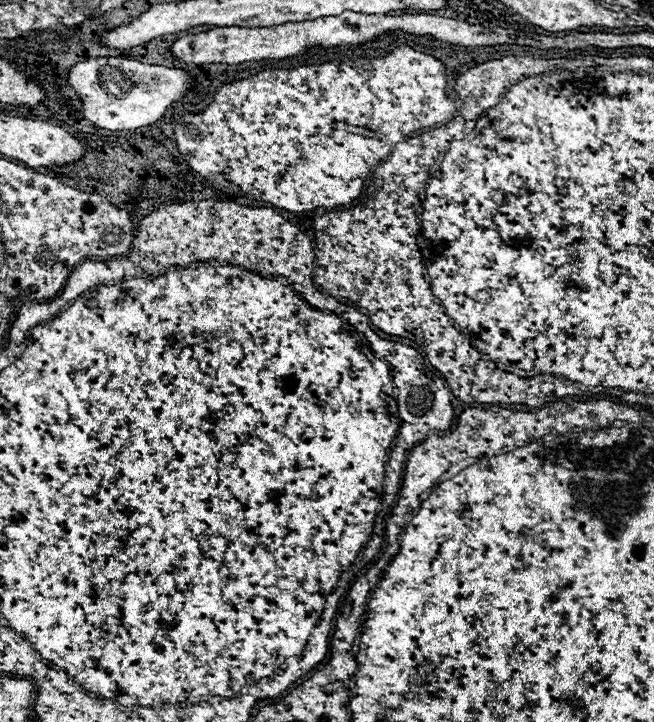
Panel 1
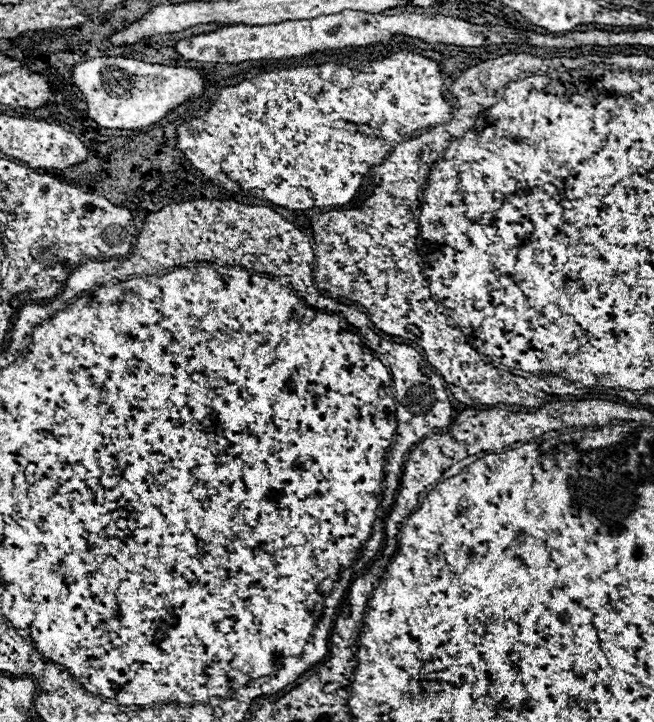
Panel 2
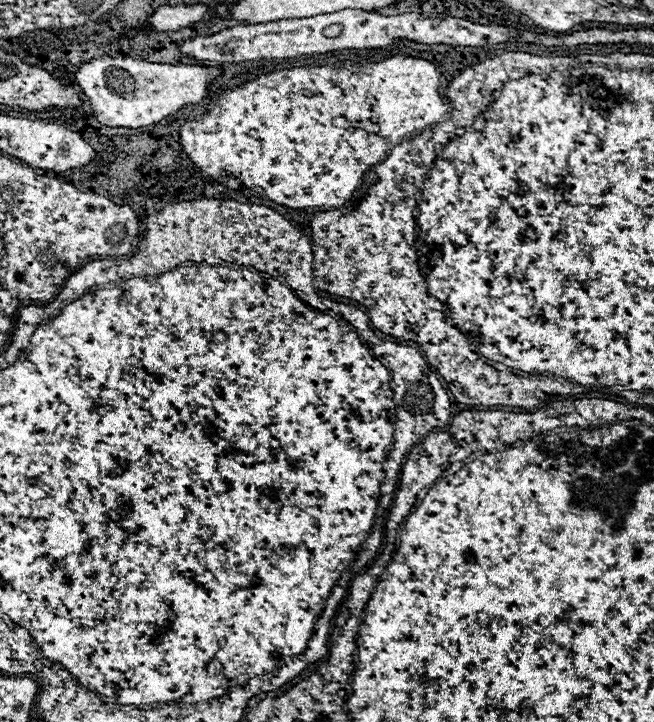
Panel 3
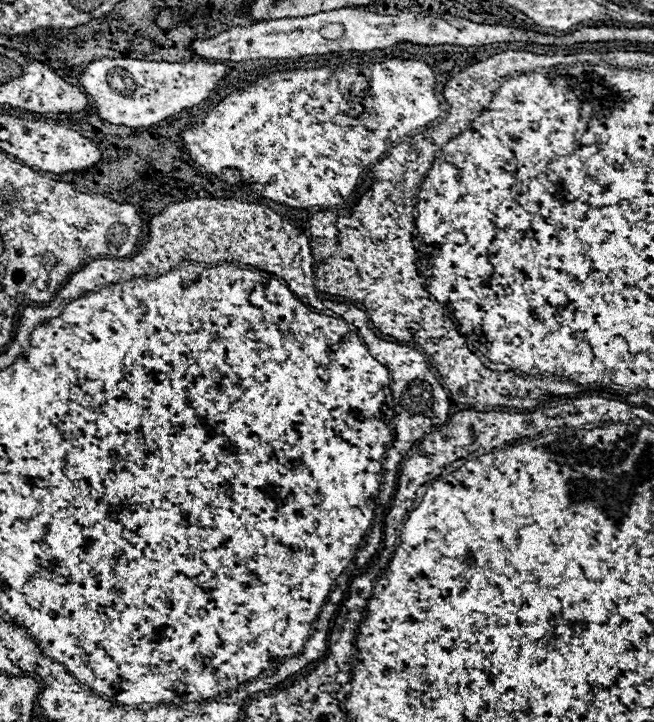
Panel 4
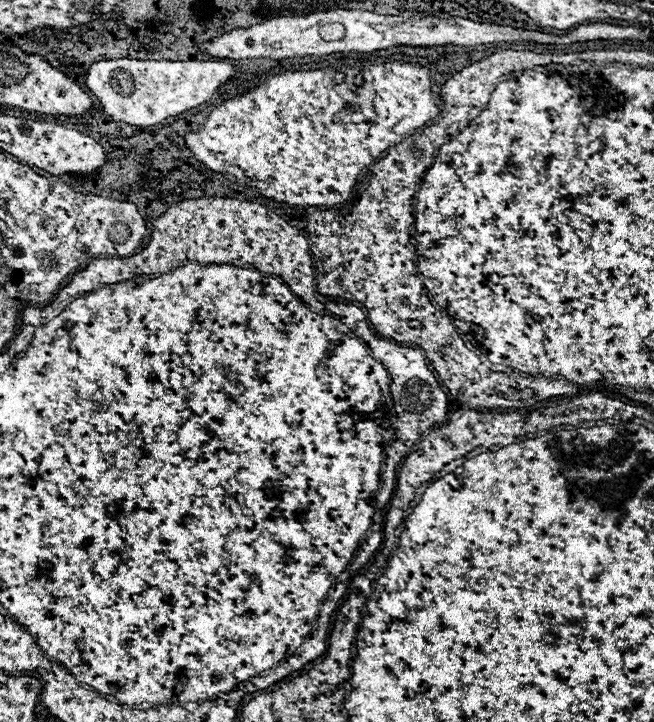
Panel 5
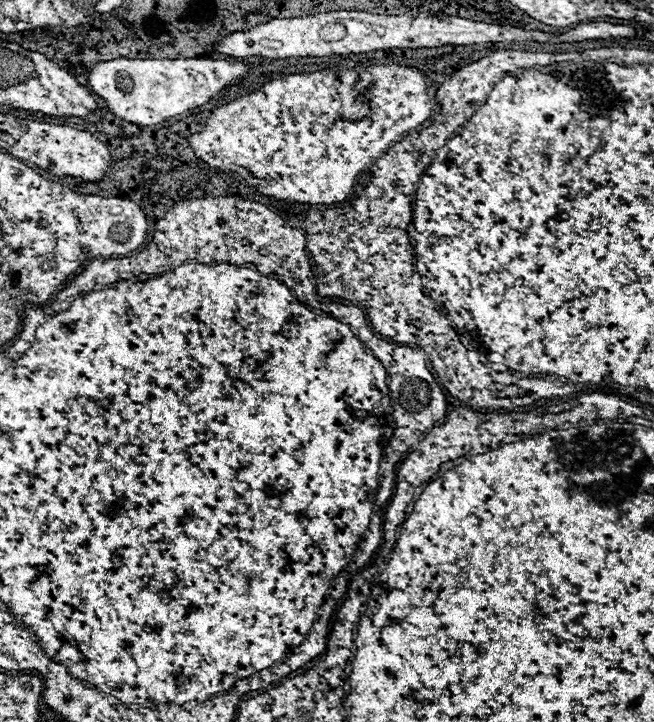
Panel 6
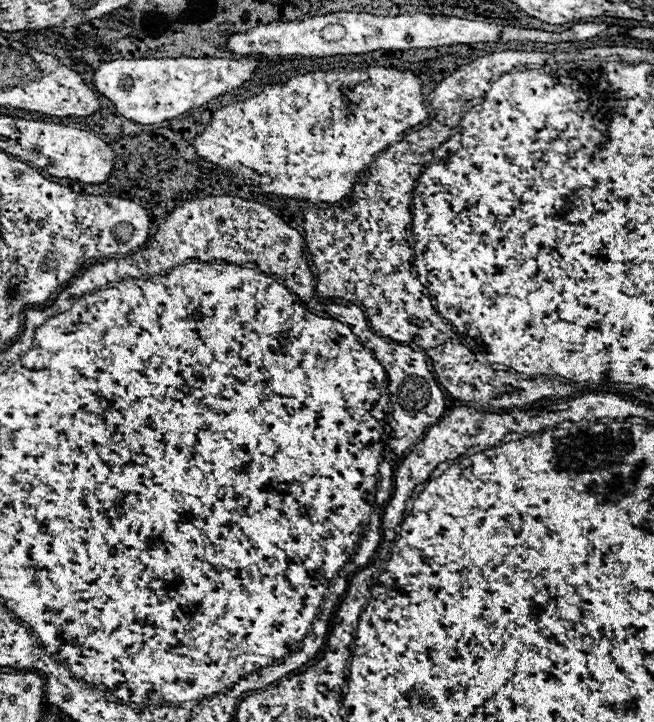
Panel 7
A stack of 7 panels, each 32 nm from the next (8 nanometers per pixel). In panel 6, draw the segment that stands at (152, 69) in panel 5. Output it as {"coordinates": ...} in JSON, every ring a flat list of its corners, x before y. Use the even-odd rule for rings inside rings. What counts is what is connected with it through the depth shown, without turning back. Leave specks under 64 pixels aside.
{"coordinates":[[118,58,98,62,88,76,88,88,106,102,106,108,130,124,148,126,174,118,190,108,202,106,208,98,222,92,226,86,236,84,248,74,246,64,212,60,212,58,188,58,188,60,134,60]]}

